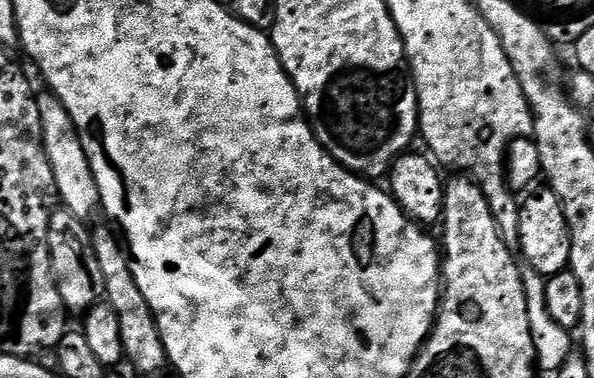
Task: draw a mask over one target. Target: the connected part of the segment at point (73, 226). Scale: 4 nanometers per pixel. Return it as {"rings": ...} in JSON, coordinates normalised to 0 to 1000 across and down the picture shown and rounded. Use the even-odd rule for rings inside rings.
{"rings":[[[106,548],[89,553],[84,569],[81,640],[88,725],[94,741],[98,780],[104,780],[108,815],[135,833],[152,812],[170,804],[175,780],[172,717],[165,706],[165,675],[158,675],[155,619],[145,587]]]}

